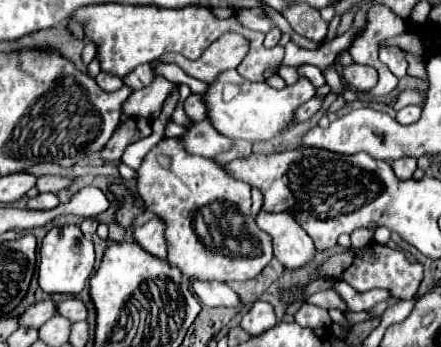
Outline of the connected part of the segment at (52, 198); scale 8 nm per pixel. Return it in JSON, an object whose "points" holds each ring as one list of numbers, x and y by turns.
{"points":[[40,193,40,195,36,195,36,197,32,197,28,201,28,209,52,209,58,203,60,201,58,201,58,197,54,193]]}

